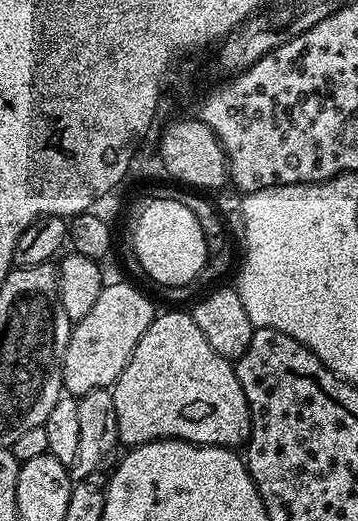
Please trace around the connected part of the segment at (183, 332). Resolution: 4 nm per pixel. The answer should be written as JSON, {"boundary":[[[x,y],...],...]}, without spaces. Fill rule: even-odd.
{"boundary":[[[169,310],[166,314],[158,313],[153,323],[143,332],[139,344],[135,344],[135,352],[131,352],[131,360],[127,368],[117,377],[117,381],[111,387],[111,393],[115,400],[115,420],[119,424],[119,442],[122,447],[132,448],[142,446],[148,442],[157,442],[160,438],[180,438],[182,442],[193,442],[196,446],[227,446],[230,448],[241,448],[248,443],[251,432],[251,416],[247,396],[243,396],[243,388],[237,379],[237,371],[234,363],[228,358],[219,356],[211,344],[207,344],[207,336],[199,332],[199,324],[195,324],[192,313],[181,310]]]}

